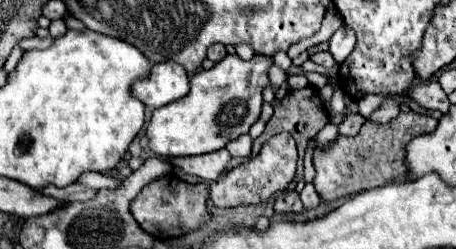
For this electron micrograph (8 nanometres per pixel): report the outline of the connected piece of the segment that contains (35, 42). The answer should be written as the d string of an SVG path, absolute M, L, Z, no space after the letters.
M47 35L47 37L31 37L31 39L23 39L19 43L19 47L23 47L23 49L47 49L47 45L53 43L53 41L55 39L51 35Z

